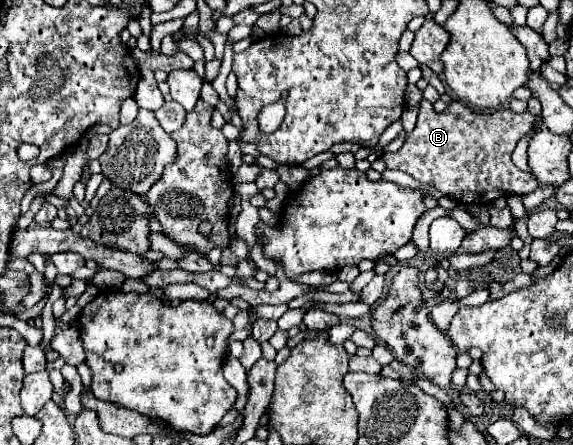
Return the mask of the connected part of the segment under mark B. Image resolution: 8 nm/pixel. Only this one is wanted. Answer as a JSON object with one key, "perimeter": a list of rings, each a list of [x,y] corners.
{"perimeter":[[[420,101],[418,123],[410,139],[400,151],[384,153],[382,159],[388,169],[404,171],[462,205],[488,205],[498,197],[526,195],[536,189],[534,175],[516,169],[510,159],[516,143],[530,133],[534,125],[536,117],[530,111],[474,111],[460,101],[452,101],[444,113],[436,113],[432,111],[432,103]]]}

